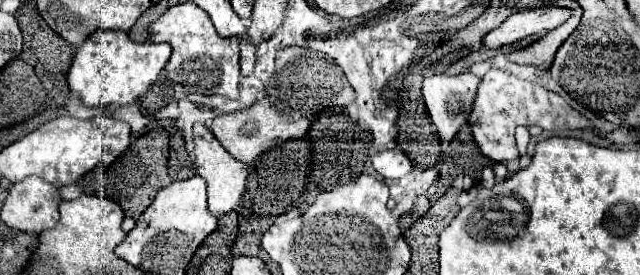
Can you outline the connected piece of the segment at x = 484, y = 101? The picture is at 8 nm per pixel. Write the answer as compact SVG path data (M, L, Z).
M490 71L488 75L484 75L470 119L468 119L474 139L478 143L478 147L482 149L482 153L496 161L512 161L518 159L518 147L516 147L516 139L514 139L514 129L524 125L538 125L544 131L566 131L566 129L588 129L592 131L592 123L578 113L576 109L572 109L560 95L536 85L536 83L528 83L518 79L516 75L508 73L508 71Z

